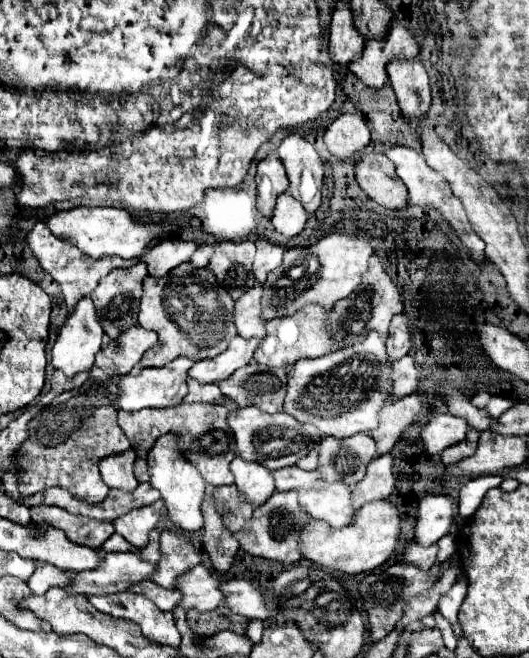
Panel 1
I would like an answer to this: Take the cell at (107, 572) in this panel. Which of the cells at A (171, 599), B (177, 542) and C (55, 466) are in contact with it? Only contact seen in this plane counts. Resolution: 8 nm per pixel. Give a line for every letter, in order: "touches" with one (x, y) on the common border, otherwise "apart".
A: touches (138, 582)
B: touches (153, 572)
C: apart

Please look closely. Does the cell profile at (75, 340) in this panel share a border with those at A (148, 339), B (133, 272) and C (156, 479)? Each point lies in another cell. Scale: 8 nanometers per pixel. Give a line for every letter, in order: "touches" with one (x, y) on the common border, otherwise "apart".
A: touches (96, 354)
B: touches (97, 316)
C: apart

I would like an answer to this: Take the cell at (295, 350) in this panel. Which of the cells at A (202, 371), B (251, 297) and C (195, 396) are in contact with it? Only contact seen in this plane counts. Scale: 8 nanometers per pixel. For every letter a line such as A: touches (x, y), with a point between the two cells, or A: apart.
A: touches (255, 350)
B: touches (265, 330)
C: apart

